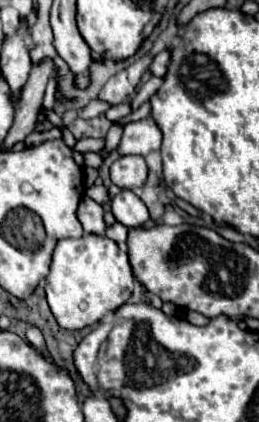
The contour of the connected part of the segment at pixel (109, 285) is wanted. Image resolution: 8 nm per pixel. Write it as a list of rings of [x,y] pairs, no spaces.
[[[82,235],[80,239],[62,239],[56,245],[46,277],[46,299],[62,329],[82,329],[98,323],[108,311],[126,303],[134,283],[128,253],[120,251],[116,241],[100,235]]]

